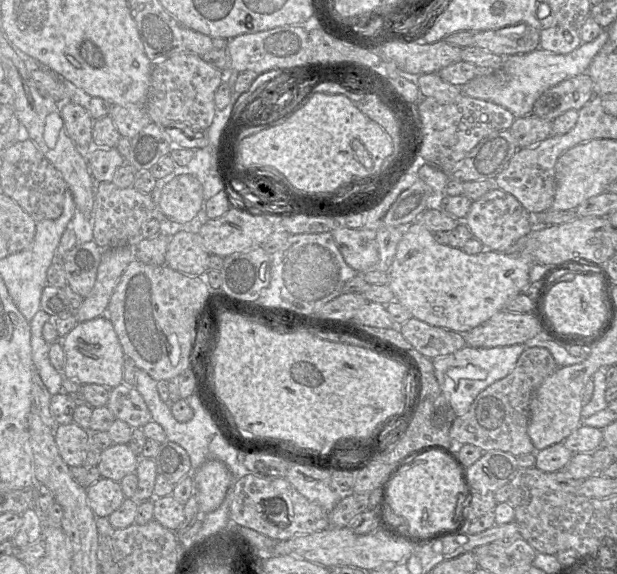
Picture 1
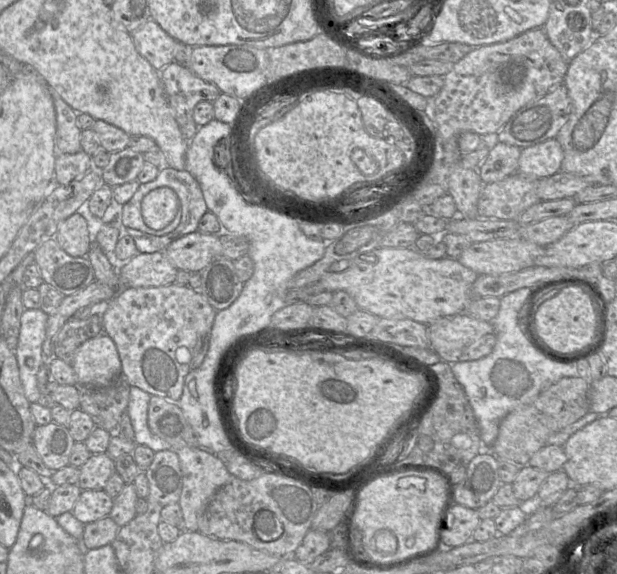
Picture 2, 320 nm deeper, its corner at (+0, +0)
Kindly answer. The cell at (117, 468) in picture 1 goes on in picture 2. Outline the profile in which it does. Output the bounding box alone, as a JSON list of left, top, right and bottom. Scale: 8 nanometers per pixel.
[77,452,116,490]

